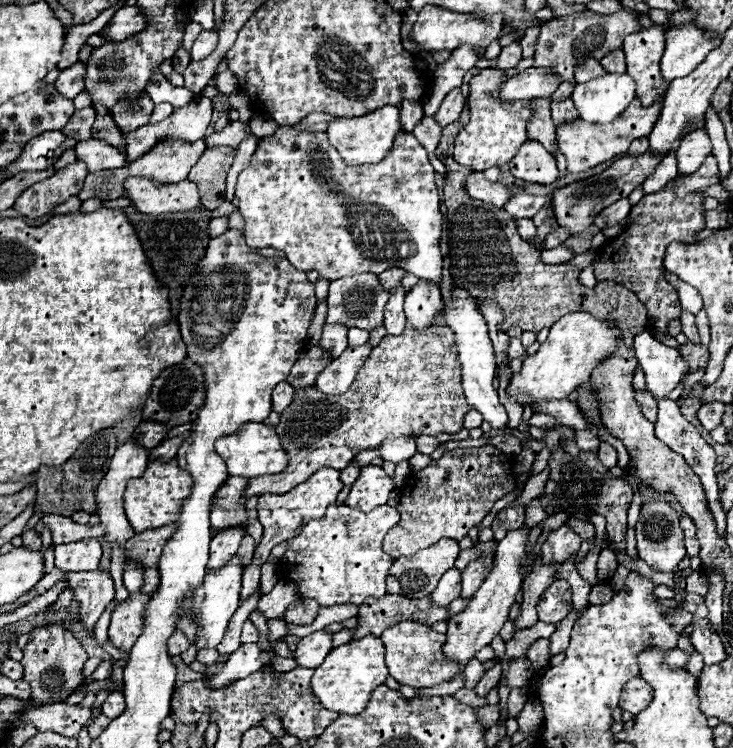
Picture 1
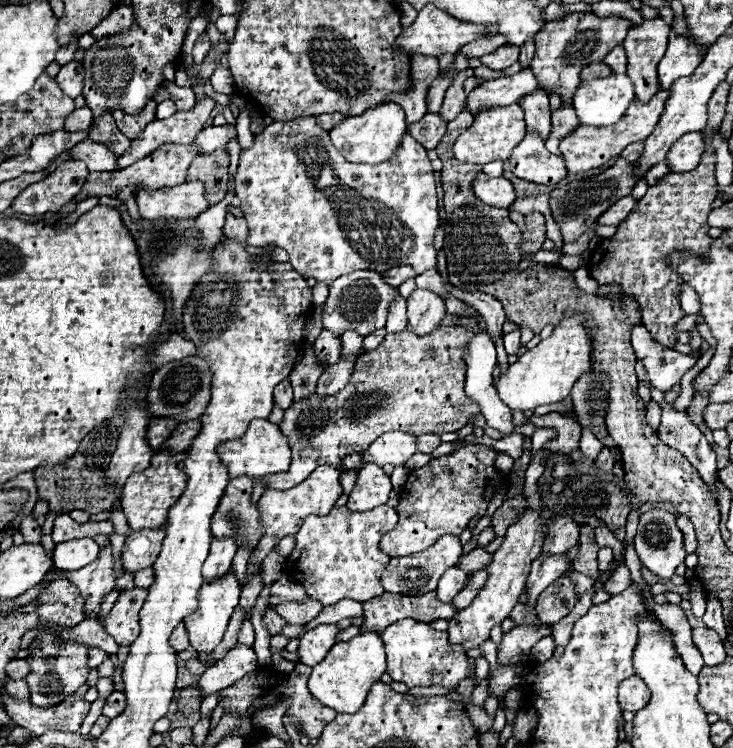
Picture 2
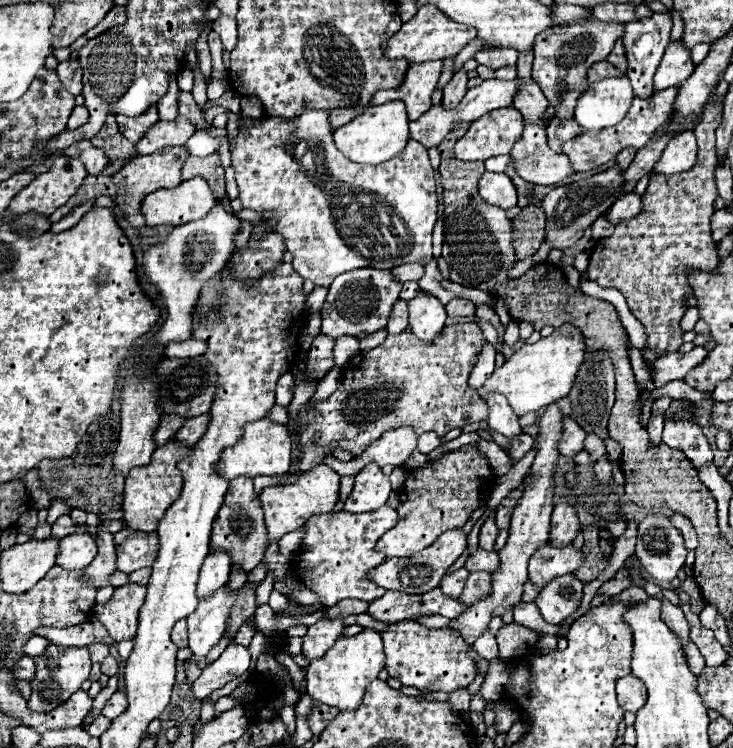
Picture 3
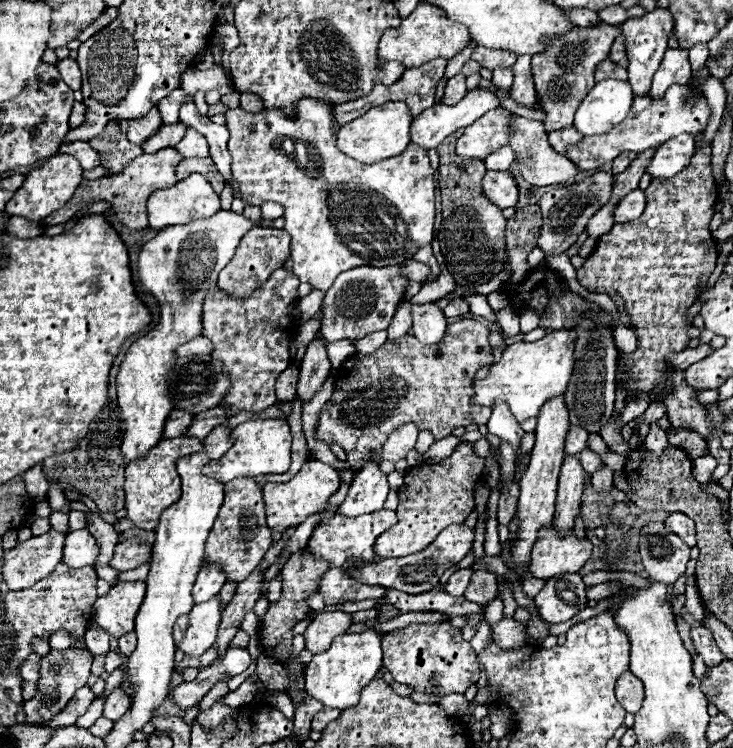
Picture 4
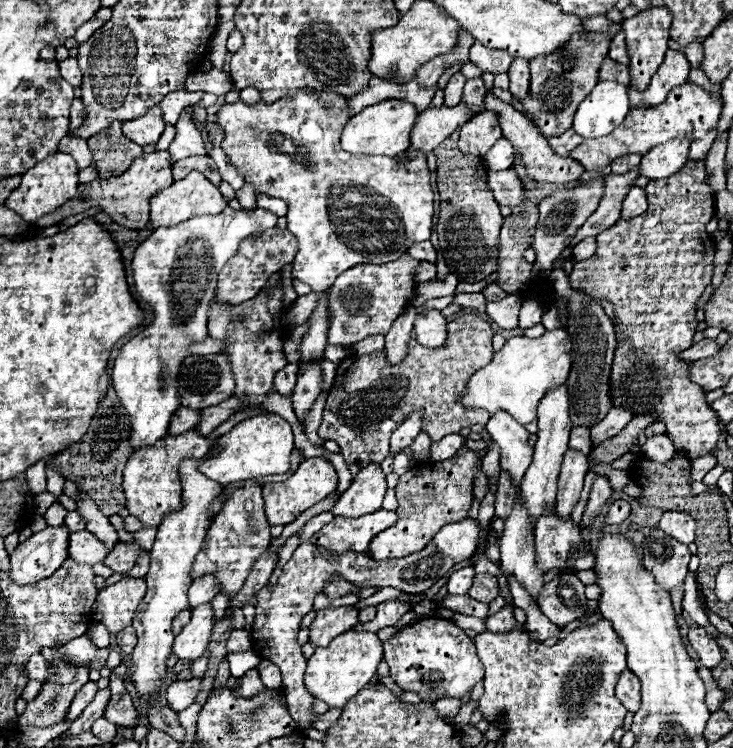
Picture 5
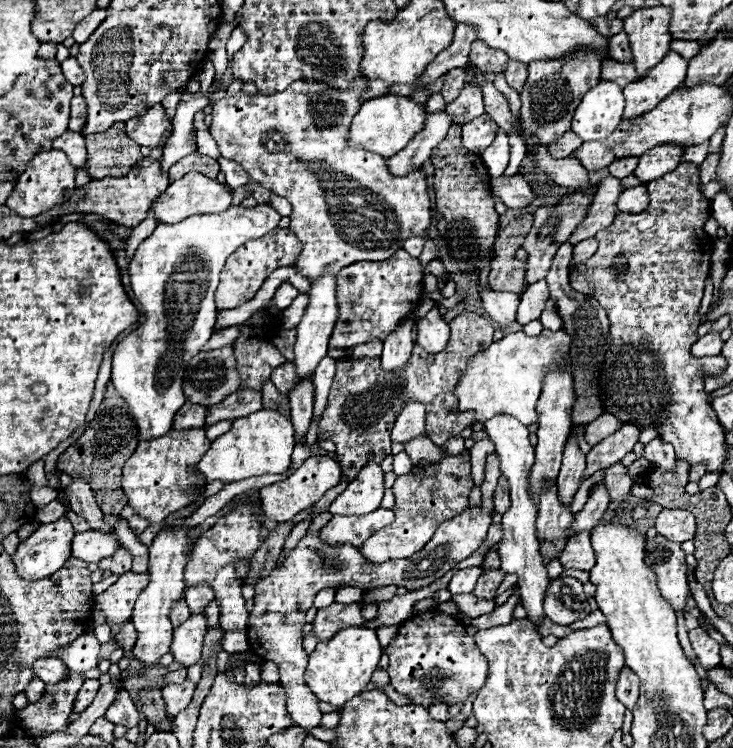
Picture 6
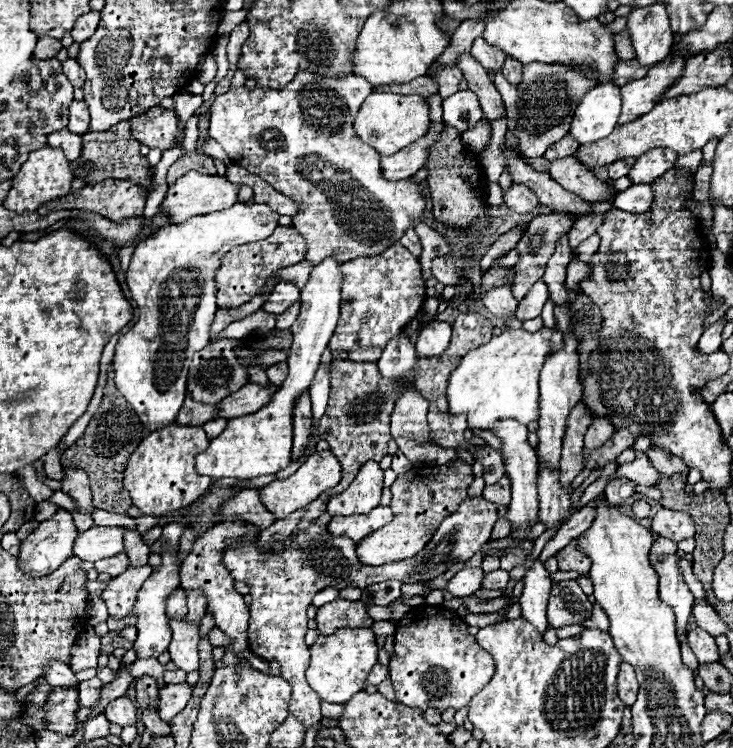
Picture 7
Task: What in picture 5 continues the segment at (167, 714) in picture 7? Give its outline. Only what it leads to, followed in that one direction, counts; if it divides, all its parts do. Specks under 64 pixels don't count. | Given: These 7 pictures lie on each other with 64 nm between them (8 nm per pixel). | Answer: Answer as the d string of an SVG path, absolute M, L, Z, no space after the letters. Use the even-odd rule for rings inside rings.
M204 676L192 678L192 680L178 680L178 682L174 682L172 686L168 686L166 698L168 698L168 702L170 702L170 708L176 710L176 712L182 712L184 708L188 708L188 706L196 700L196 696L198 696L198 692L200 692L202 678L204 678Z

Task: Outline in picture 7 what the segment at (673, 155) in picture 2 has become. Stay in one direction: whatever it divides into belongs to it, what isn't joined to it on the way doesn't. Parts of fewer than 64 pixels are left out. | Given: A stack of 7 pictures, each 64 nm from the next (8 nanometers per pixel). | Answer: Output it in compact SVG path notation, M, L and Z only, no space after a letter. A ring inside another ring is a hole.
M648 150L642 158L636 160L634 170L630 170L630 178L634 184L650 184L660 178L664 172L674 168L678 154L674 150Z

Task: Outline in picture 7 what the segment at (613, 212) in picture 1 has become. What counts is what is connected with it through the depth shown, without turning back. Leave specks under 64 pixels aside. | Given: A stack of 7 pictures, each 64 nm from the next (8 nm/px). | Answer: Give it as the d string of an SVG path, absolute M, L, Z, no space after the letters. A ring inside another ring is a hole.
M634 184L624 192L618 192L614 198L614 208L632 212L632 214L642 214L650 210L654 200L654 194L650 190L650 184Z

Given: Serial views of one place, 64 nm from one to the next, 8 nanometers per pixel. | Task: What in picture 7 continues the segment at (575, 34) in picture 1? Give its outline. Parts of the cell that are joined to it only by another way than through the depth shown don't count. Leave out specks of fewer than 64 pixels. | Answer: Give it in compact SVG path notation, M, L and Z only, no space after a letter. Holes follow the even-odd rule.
M532 62L524 66L524 78L518 84L518 122L516 122L516 138L520 140L518 148L524 158L542 156L554 142L562 140L574 116L574 110L582 96L598 84L598 72L586 70L578 66L562 66L562 64L542 64Z

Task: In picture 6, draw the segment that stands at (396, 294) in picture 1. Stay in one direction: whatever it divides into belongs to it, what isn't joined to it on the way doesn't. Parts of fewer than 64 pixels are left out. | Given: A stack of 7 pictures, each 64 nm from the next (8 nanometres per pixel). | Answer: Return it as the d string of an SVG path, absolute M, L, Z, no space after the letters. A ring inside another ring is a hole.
M408 314L400 326L390 334L384 342L384 352L382 352L382 368L392 370L400 368L410 360L414 342L412 342L412 328L414 328L414 314Z

